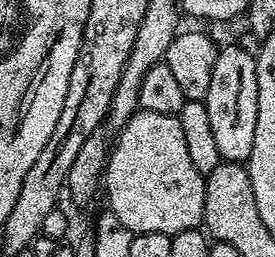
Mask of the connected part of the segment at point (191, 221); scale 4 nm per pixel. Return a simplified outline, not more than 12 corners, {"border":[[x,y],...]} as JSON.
{"border":[[137,110],[102,192],[133,234],[204,223],[179,116]]}

